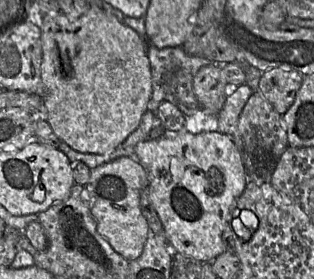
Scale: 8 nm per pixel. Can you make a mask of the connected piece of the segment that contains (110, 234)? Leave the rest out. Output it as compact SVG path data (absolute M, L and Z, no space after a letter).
M120 157L92 169L85 186L97 232L127 261L142 254L149 235L147 221L140 209L140 193L147 186L145 168L130 157Z

